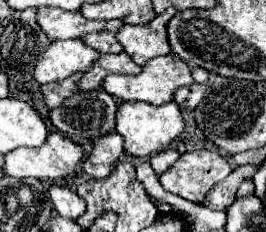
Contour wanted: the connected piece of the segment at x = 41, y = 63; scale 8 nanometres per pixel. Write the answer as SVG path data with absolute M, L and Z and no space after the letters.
M65 39L65 41L51 41L49 47L39 53L33 69L33 79L37 83L53 83L63 81L73 73L87 71L99 53L87 47L81 39Z

